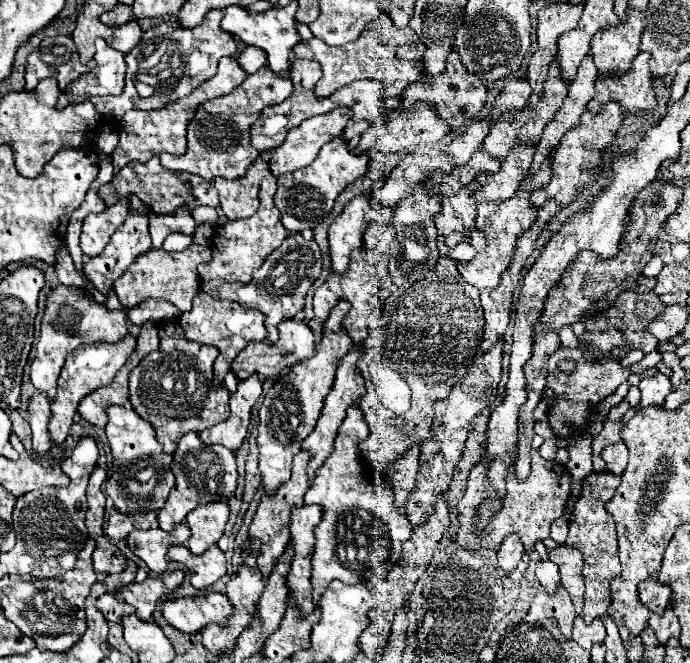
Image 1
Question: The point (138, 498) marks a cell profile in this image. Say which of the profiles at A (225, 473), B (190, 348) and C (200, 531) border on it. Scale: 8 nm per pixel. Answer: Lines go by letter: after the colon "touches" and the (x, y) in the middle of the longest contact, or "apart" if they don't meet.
A: touches (174, 483)
B: touches (153, 427)
C: apart

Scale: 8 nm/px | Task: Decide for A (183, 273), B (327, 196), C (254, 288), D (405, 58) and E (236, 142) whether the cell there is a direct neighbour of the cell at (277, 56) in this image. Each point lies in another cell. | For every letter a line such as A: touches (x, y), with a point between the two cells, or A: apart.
A: apart
B: apart
C: apart
D: touches (294, 46)
E: touches (276, 73)

